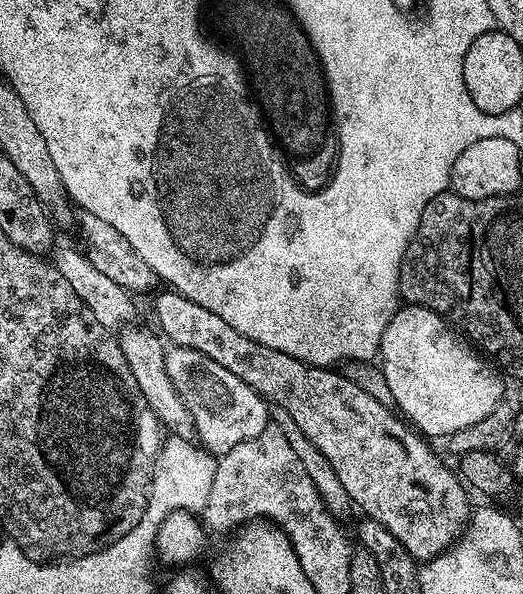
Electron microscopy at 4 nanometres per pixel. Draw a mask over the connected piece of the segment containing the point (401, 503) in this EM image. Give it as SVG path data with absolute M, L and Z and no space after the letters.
M176 292L165 293L169 294L161 294L153 302L156 329L166 339L169 337L174 347L201 352L215 360L215 364L227 368L227 372L239 376L239 380L265 399L270 407L283 408L283 412L295 420L299 432L303 432L303 436L307 436L307 440L311 440L311 444L331 460L331 468L335 468L343 488L347 488L347 496L351 496L354 507L362 510L366 519L378 521L387 528L418 563L440 557L464 535L471 519L471 505L462 479L445 467L444 460L418 431L406 425L400 417L388 418L390 407L386 403L375 400L375 396L371 396L371 392L364 390L356 380L344 378L337 374L341 372L336 369L309 366L295 360L295 356L287 356L287 352L275 352L275 348L267 348L267 344L259 344L243 336L243 332L235 332L227 320L215 316L215 312L207 312L201 302L187 300L187 296Z

